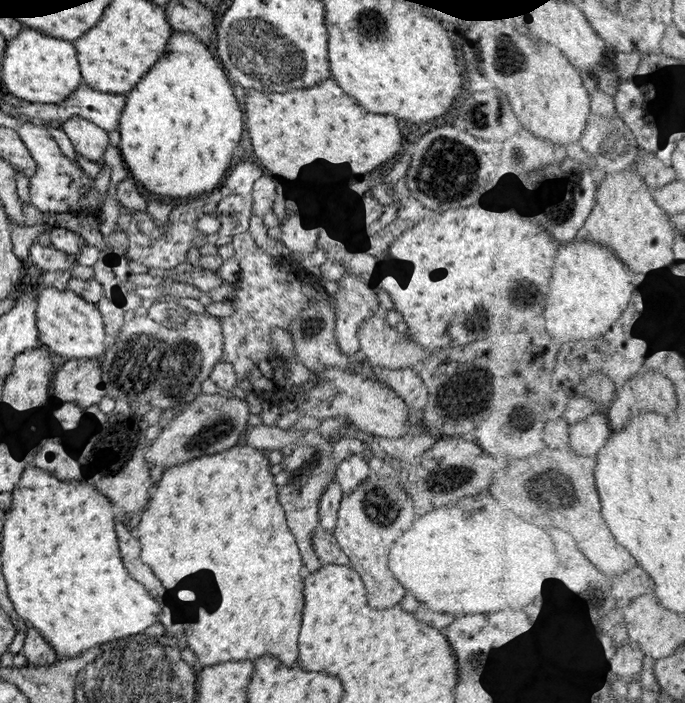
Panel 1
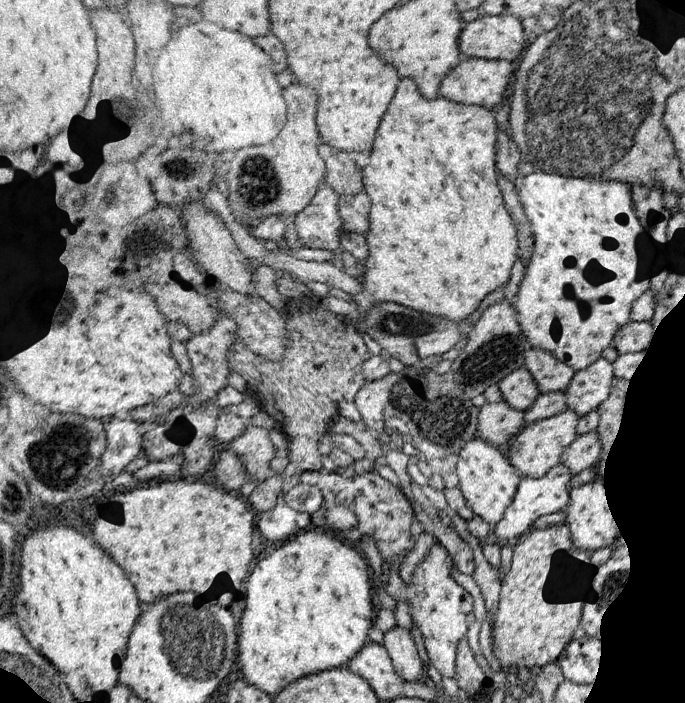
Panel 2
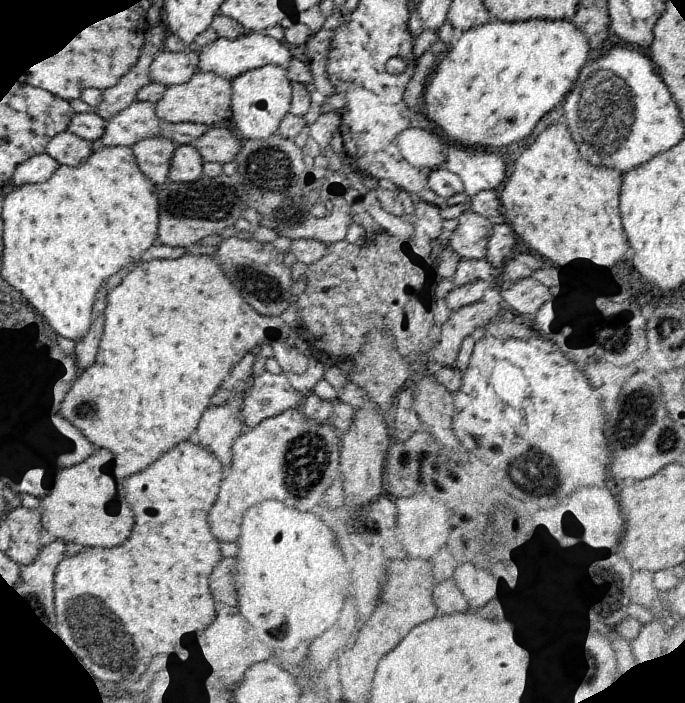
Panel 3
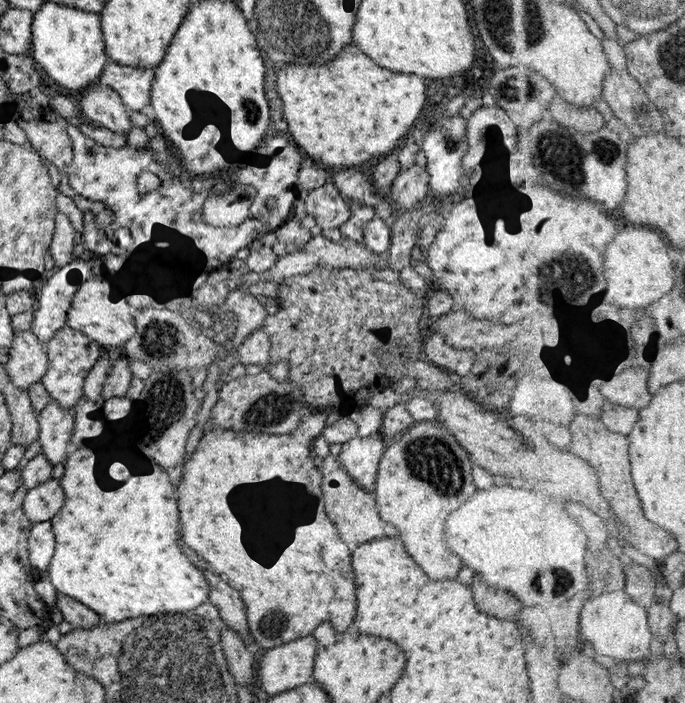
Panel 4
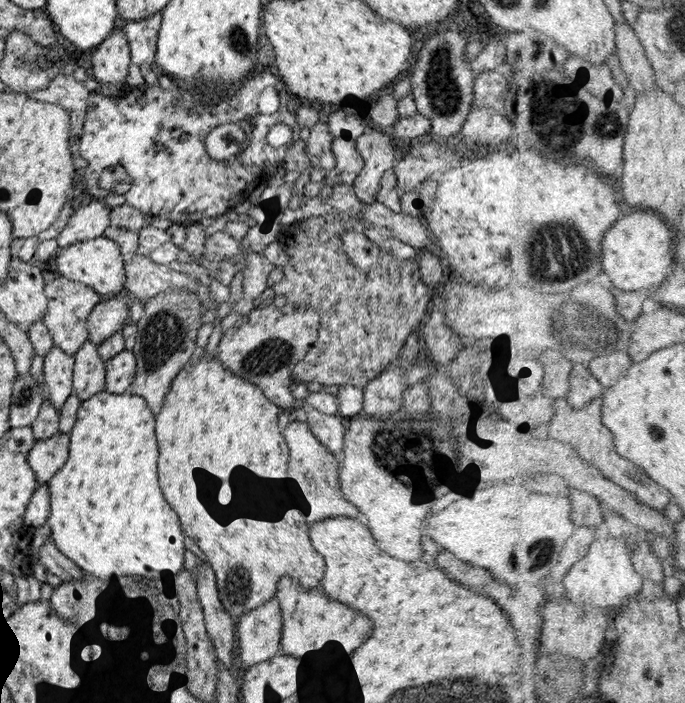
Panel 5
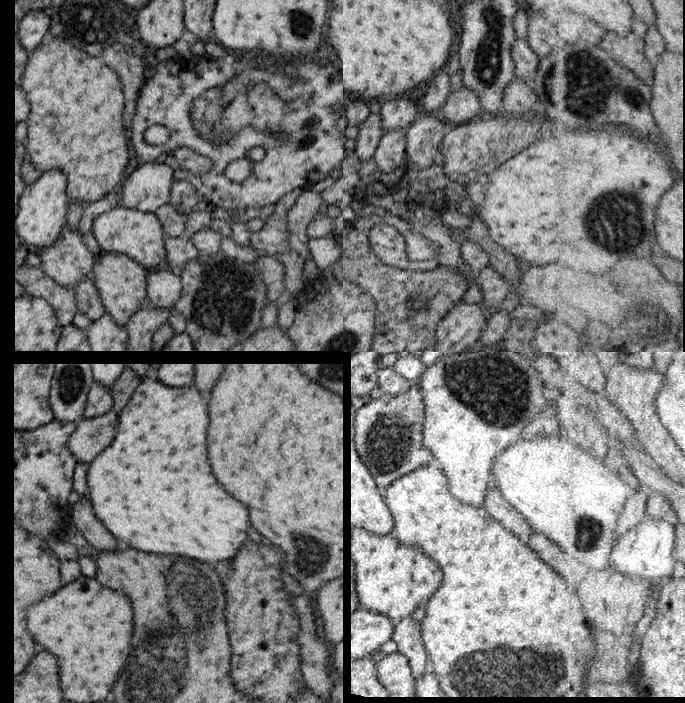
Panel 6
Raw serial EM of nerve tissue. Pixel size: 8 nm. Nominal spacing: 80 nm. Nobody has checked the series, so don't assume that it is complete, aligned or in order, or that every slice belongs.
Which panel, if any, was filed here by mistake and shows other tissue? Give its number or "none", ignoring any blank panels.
none

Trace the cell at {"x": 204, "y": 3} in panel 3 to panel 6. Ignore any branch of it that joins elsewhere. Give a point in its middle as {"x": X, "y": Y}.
{"x": 41, "y": 214}

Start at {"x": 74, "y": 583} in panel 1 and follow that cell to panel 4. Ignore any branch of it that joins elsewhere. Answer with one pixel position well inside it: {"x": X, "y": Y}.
{"x": 116, "y": 550}

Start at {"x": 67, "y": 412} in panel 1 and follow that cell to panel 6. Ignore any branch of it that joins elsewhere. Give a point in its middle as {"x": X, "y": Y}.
{"x": 176, "y": 369}

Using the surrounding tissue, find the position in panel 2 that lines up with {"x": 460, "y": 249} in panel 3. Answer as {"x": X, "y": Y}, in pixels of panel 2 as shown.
{"x": 257, "y": 445}

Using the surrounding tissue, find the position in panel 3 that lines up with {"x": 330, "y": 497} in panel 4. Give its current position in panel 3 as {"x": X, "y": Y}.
{"x": 230, "y": 391}

